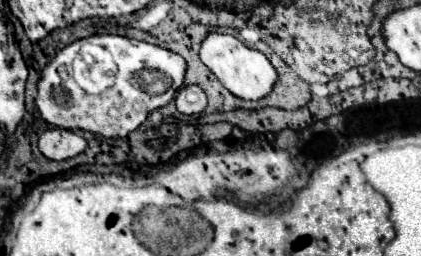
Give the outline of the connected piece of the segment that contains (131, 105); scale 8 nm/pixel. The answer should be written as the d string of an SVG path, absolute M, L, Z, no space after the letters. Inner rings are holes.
M93 34L93 37L73 41L71 45L61 49L53 61L47 63L37 83L35 105L41 117L55 127L85 129L85 131L99 133L103 137L127 137L147 119L147 115L153 109L167 105L175 97L175 93L183 85L185 69L187 69L185 59L165 47L151 45L147 41L121 37L121 35ZM83 43L95 43L95 45L105 47L113 55L119 67L115 85L109 87L101 95L85 93L73 79L71 63Z

